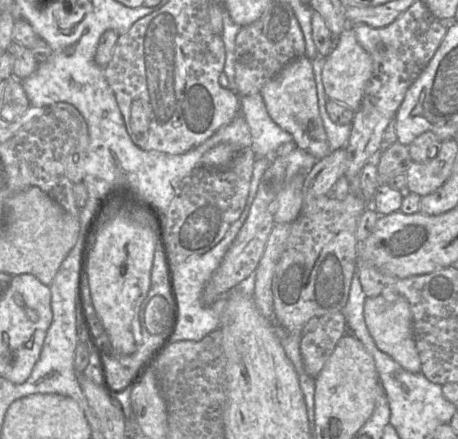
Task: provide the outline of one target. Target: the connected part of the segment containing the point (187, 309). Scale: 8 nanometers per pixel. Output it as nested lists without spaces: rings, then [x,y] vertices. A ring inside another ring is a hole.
[[[250,207],[244,208],[240,218],[230,226],[222,240],[208,252],[198,256],[190,256],[183,261],[171,262],[170,279],[179,313],[178,323],[171,338],[172,342],[182,340],[199,341],[213,330],[219,328],[227,296],[219,299],[210,306],[205,306],[202,303],[202,293],[206,283],[216,271],[231,244],[236,239],[248,217],[249,209]]]

